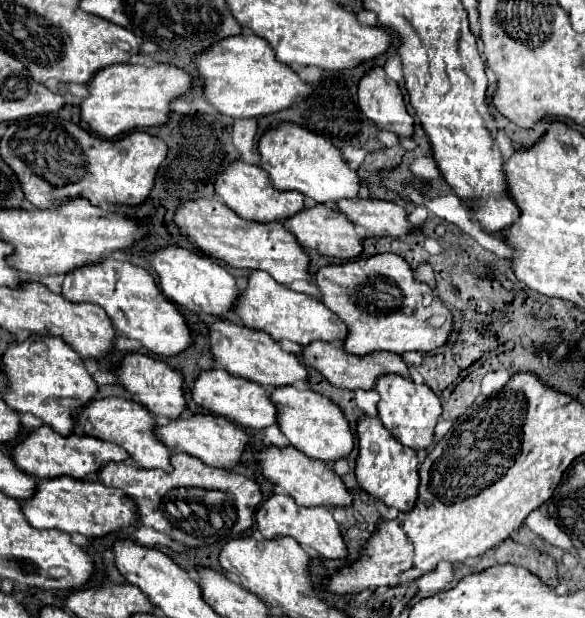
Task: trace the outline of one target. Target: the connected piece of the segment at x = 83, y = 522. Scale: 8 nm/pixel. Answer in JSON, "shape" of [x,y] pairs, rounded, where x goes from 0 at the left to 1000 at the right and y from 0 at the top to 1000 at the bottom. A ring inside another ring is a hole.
{"shape":[[[120,770],[65,777],[58,799],[48,809],[34,809],[34,825],[58,854],[96,854],[157,871],[236,848],[232,819],[209,793],[178,786],[164,777],[133,777]]]}

